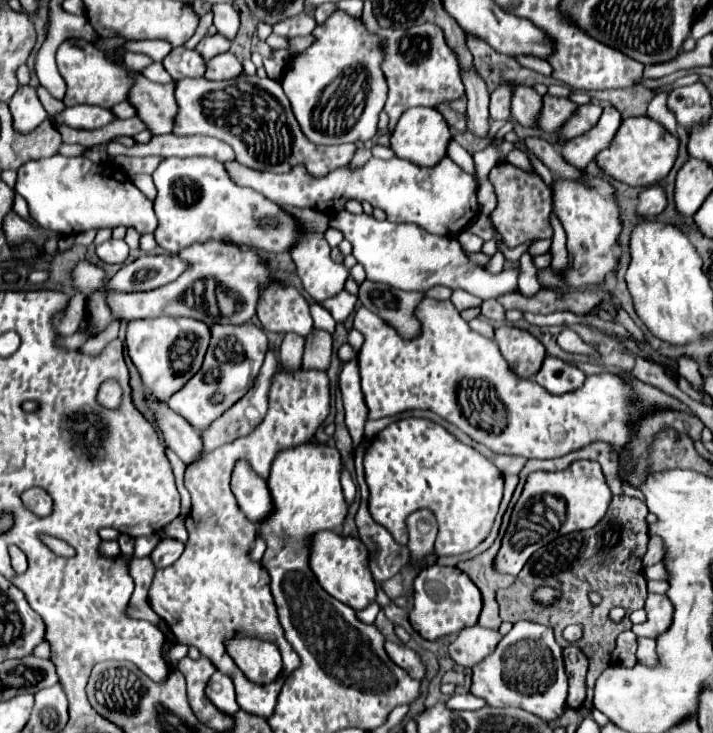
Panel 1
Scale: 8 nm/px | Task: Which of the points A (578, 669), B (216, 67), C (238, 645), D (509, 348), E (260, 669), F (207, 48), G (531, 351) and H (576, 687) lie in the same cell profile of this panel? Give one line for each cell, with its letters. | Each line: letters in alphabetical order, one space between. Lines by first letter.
A H
B
C E
D G
F

